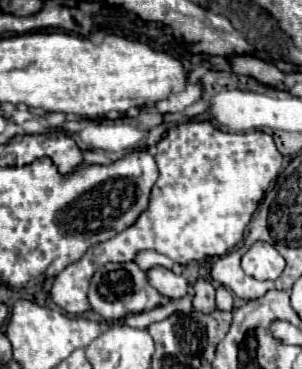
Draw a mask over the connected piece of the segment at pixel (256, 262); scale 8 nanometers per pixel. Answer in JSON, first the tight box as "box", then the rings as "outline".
{"box":[242,242,284,280],"outline":[[[256,242],[242,256],[242,268],[252,278],[274,280],[284,270],[284,258],[280,258],[280,252],[274,246],[268,246],[266,242]]]}

